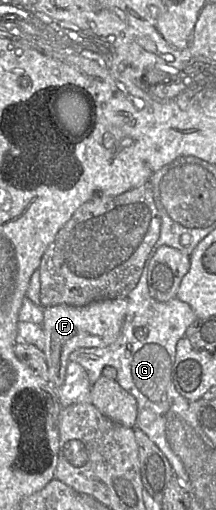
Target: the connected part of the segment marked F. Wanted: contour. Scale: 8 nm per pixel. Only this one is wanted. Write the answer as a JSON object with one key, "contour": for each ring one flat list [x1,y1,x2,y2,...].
{"contour":[[126,298,100,300,84,306,56,305,44,309,44,355,49,371,49,383,57,390,66,377,70,354,79,348,106,347,118,337,127,313]]}

